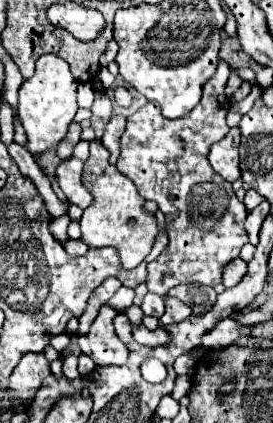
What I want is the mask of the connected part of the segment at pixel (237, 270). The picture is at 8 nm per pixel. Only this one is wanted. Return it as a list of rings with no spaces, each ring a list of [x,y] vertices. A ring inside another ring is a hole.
[[[241,258],[231,260],[225,270],[223,270],[223,286],[225,288],[233,288],[235,284],[241,282],[241,278],[247,274],[247,262],[243,262]]]

